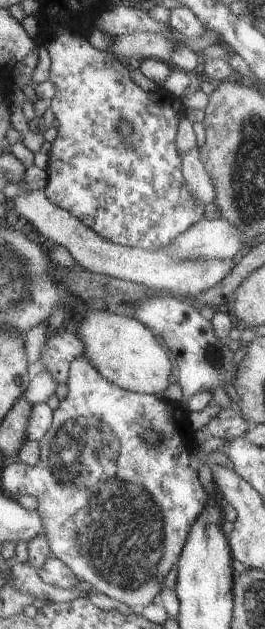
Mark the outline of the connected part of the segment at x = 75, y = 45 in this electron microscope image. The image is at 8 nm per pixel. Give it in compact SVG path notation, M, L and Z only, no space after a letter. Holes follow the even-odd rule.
M62 27L42 44L49 50L49 79L54 85L49 108L58 120L57 135L47 152L47 183L43 188L46 198L105 241L145 251L160 250L198 222L204 210L188 192L181 173L181 156L175 147L177 124L184 112L181 99L164 88L143 91L112 53L93 49L84 32L76 27ZM126 115L134 118L135 126L128 136L122 136L117 125Z

